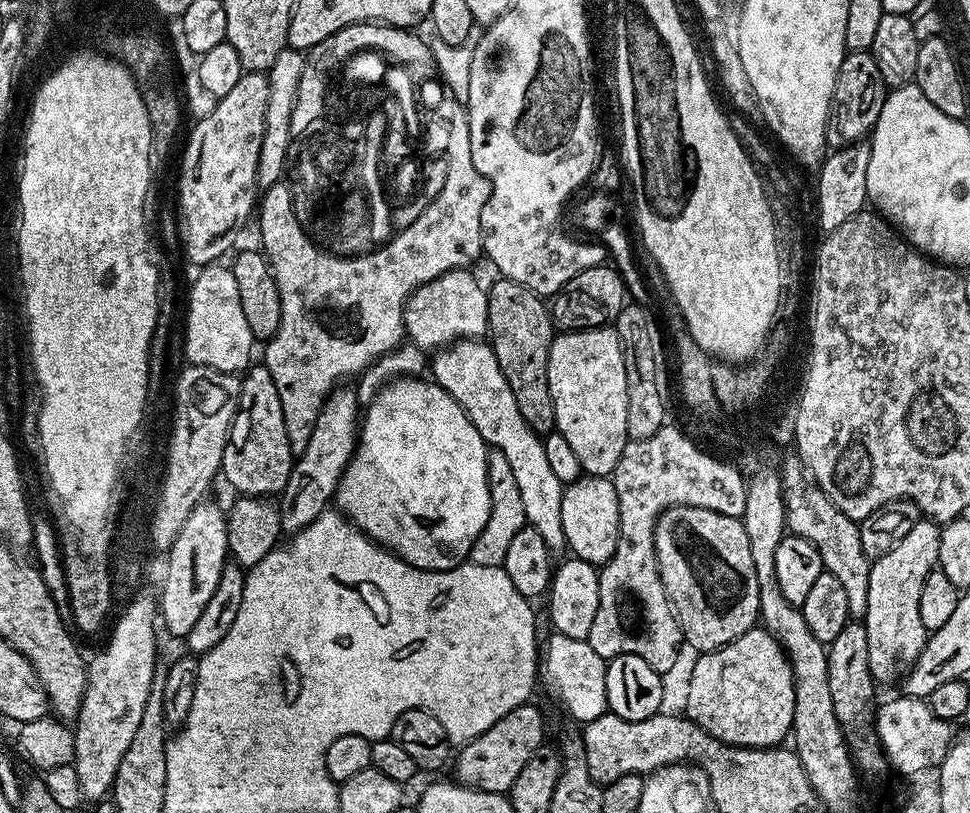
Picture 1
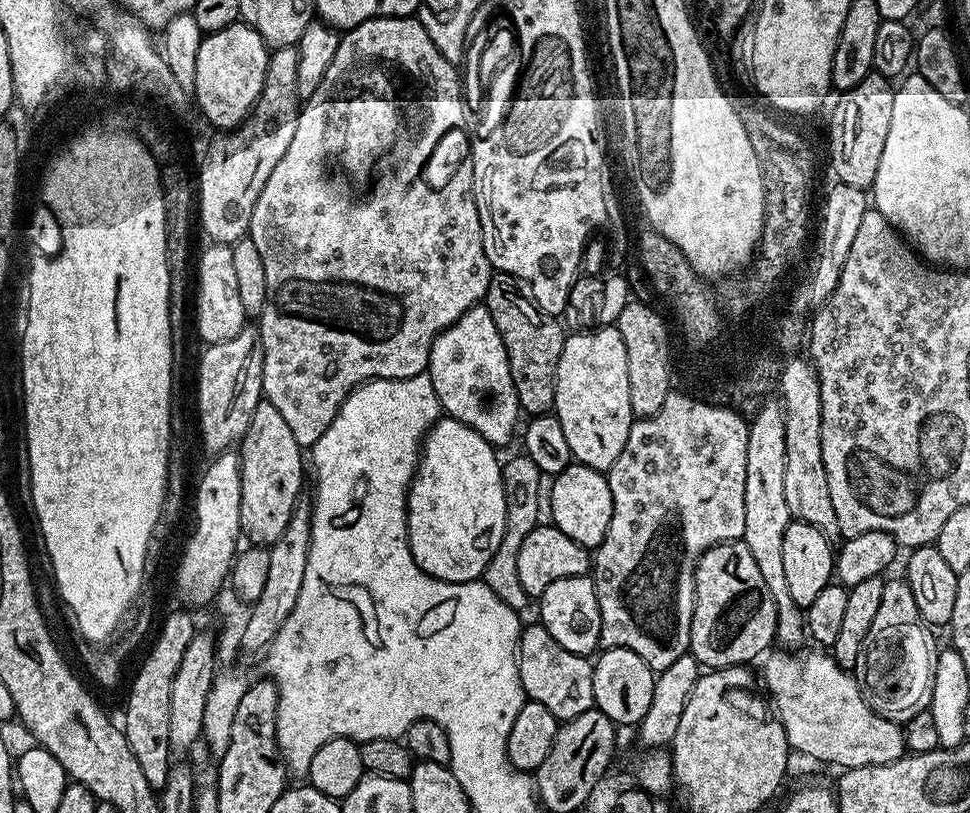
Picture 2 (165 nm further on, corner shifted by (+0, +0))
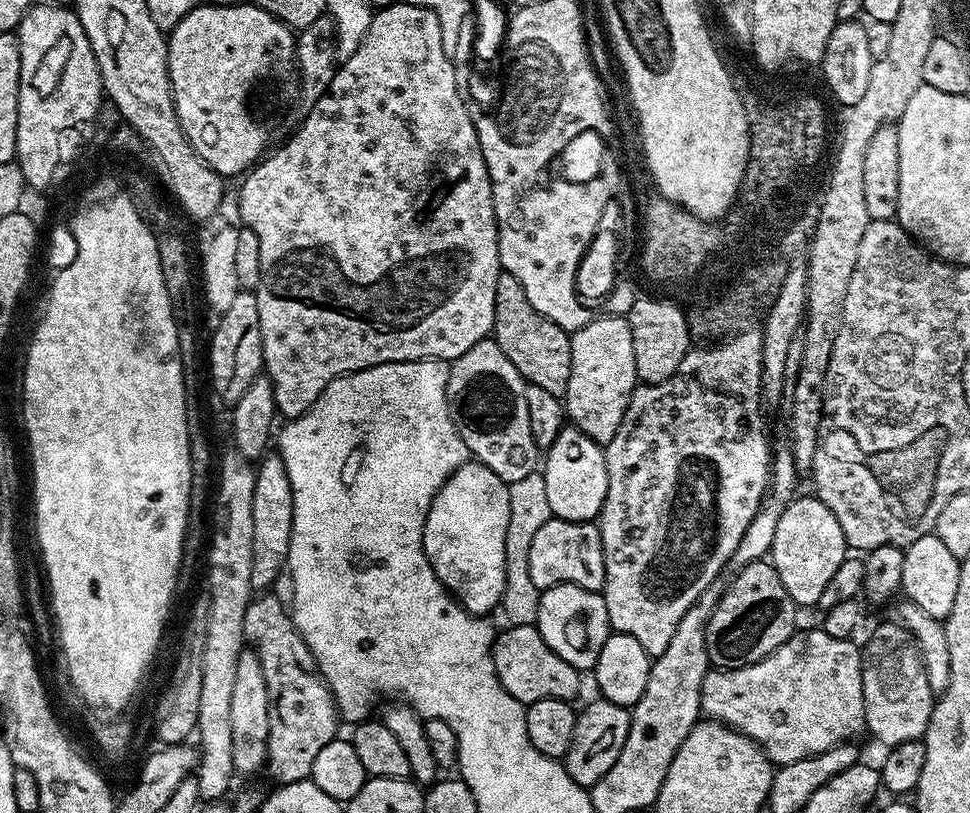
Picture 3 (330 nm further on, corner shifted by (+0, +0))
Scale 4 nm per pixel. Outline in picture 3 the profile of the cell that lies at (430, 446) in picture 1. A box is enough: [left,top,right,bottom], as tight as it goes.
[426,463,510,616]

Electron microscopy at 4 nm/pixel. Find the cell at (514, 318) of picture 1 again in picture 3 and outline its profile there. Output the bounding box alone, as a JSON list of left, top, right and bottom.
[492,271,572,398]

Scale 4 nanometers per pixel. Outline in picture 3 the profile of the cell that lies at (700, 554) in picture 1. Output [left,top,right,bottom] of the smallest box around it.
[706,559,798,668]

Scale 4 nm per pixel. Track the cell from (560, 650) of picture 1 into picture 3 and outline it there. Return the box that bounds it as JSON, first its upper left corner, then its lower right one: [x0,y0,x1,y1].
[492,624,581,706]

